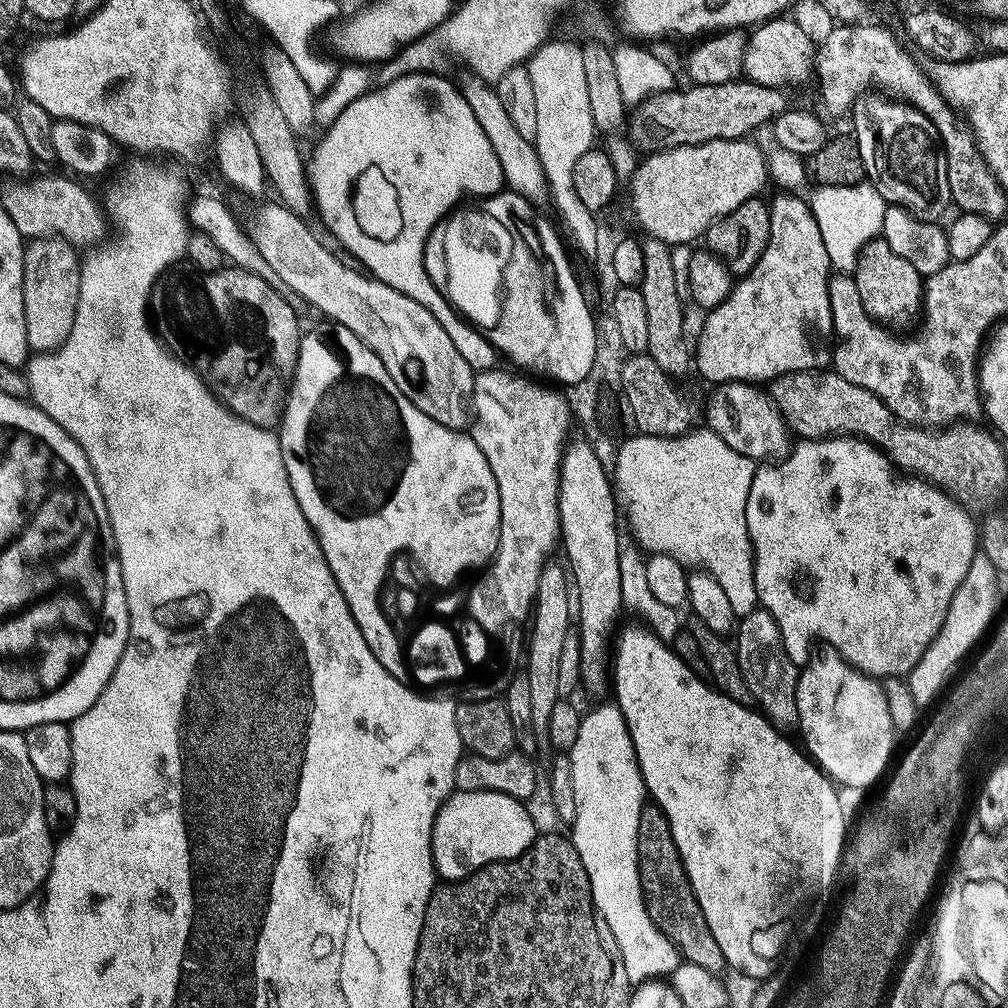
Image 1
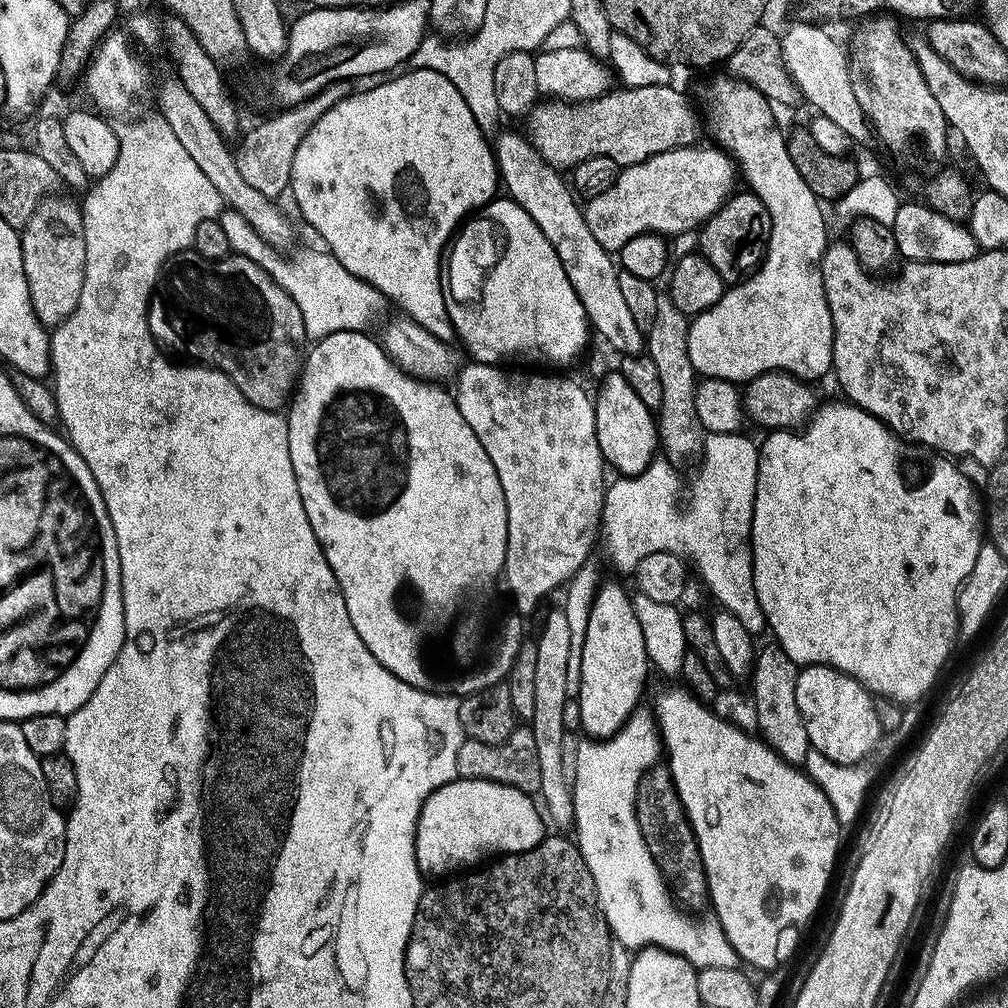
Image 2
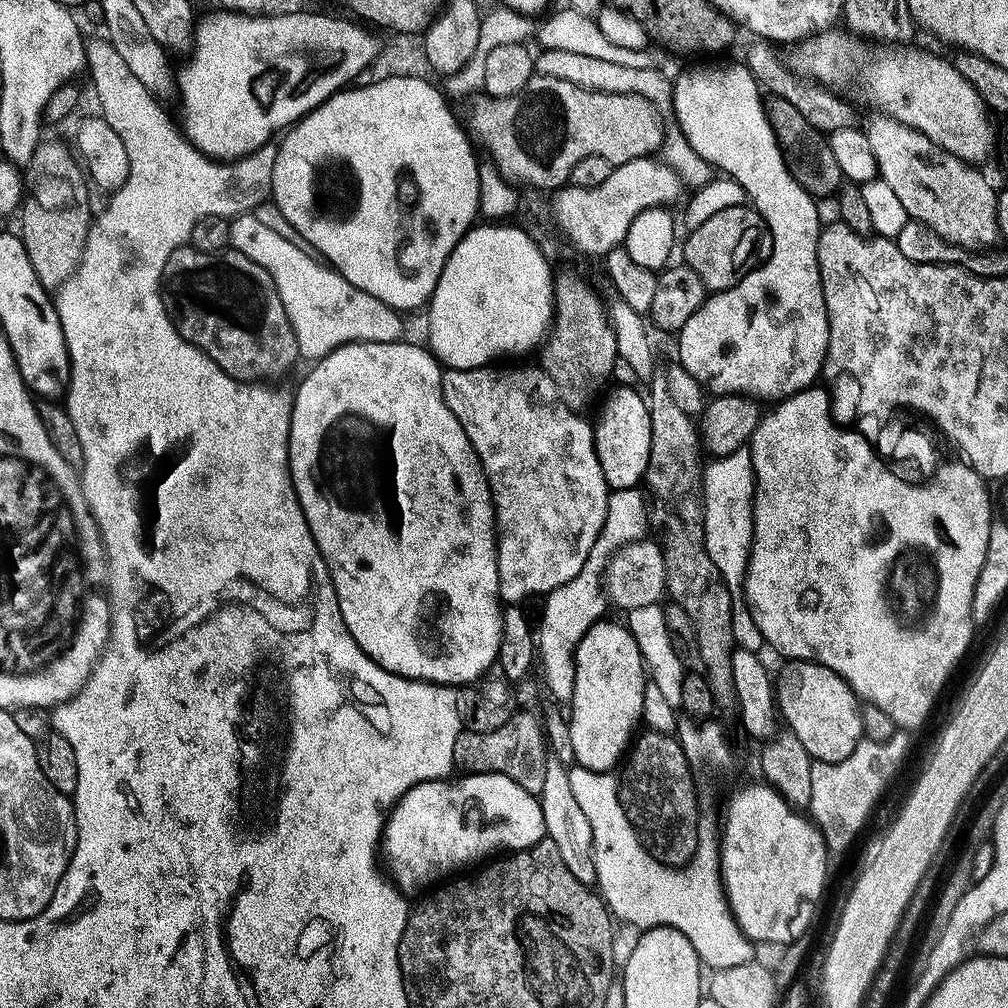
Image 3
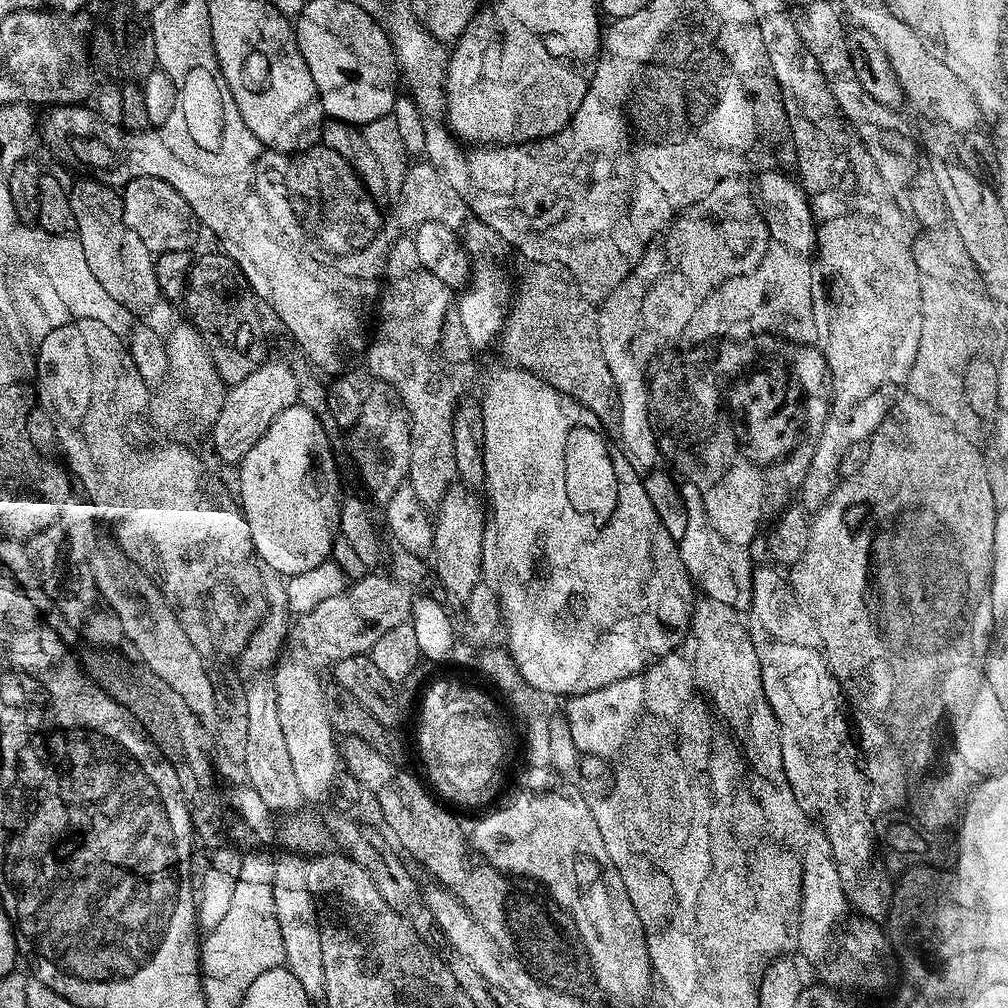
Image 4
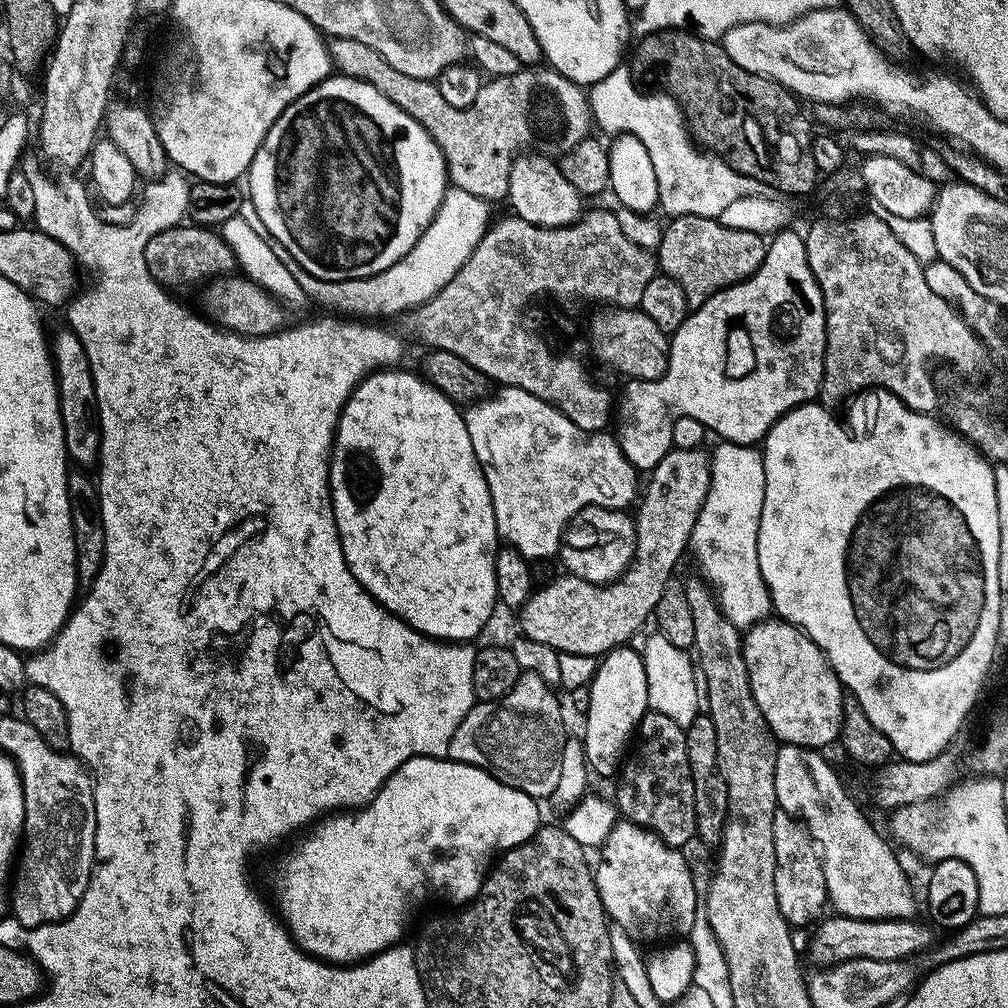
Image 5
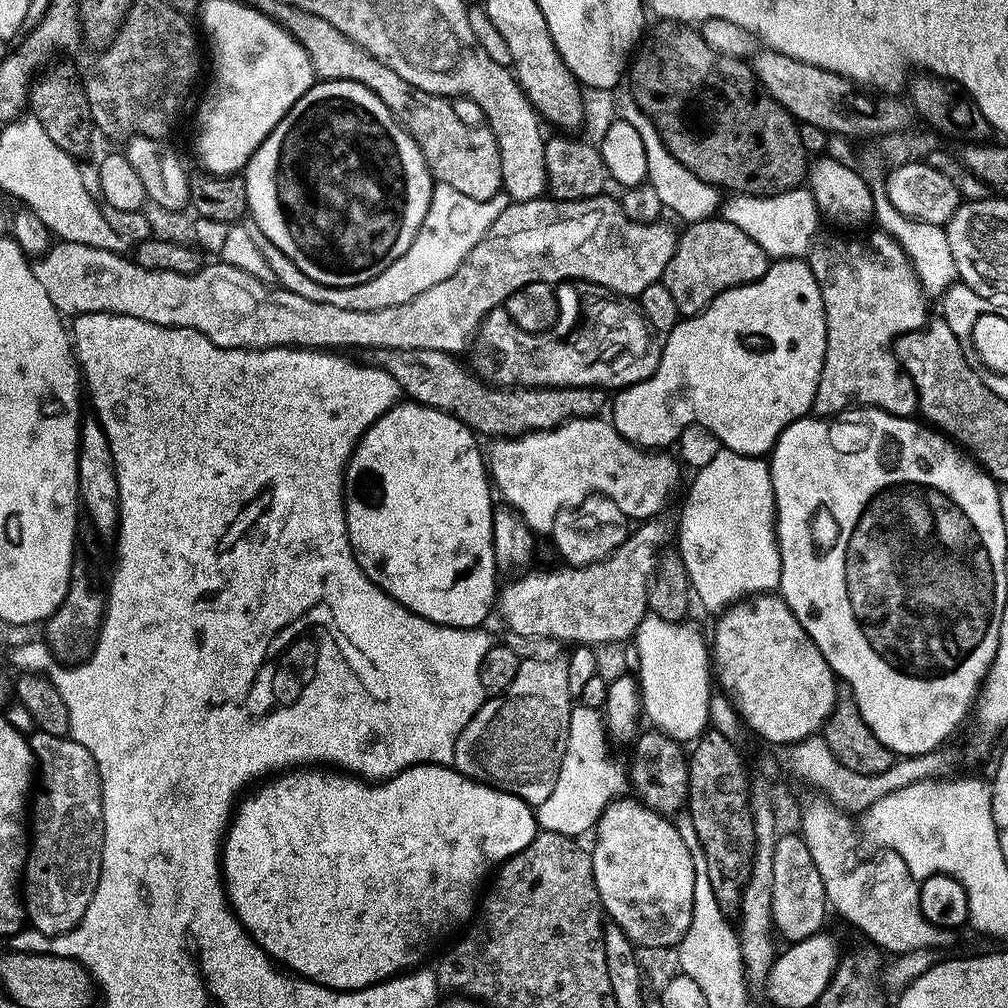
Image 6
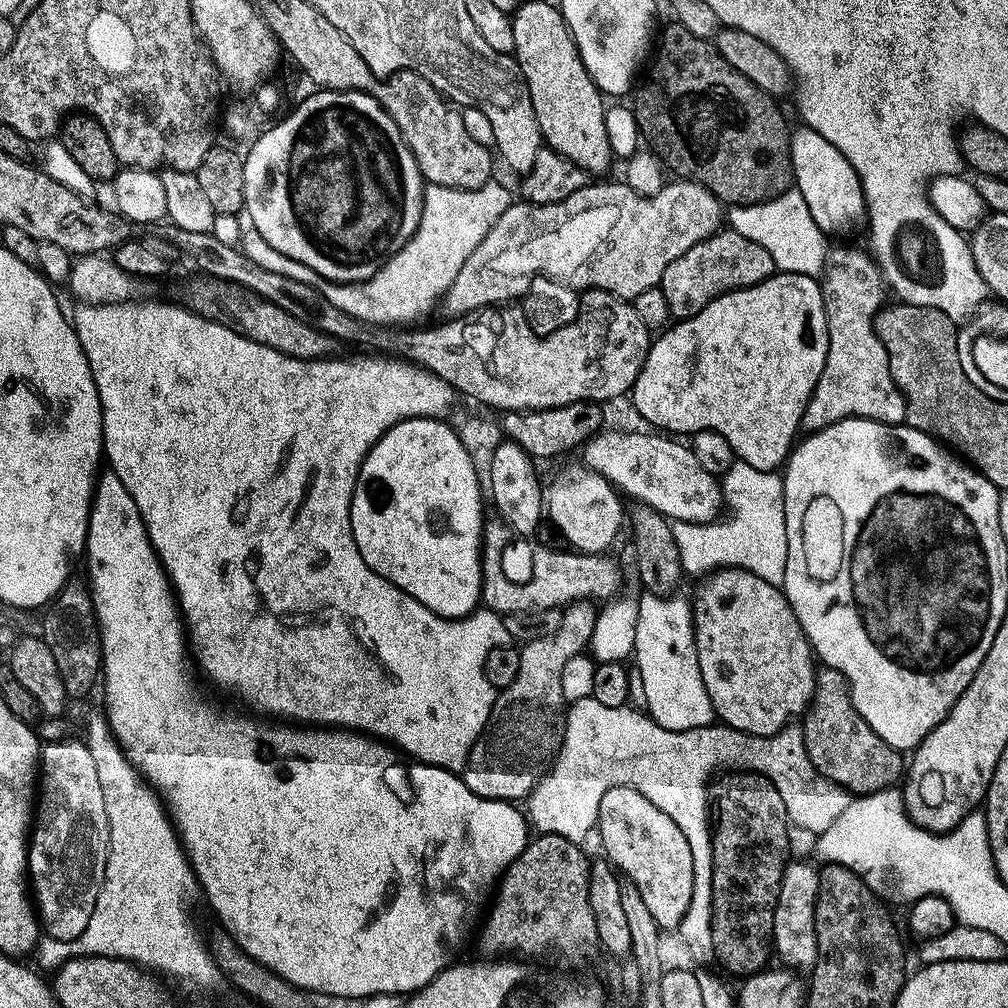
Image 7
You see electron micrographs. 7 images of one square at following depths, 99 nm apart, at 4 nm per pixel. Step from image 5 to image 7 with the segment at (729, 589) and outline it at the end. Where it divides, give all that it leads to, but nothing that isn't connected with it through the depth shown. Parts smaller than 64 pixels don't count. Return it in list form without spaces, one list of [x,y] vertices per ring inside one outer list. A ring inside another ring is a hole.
[[[736,460],[722,473],[722,491],[726,514],[708,524],[681,520],[672,524],[681,569],[687,575],[689,572],[704,578],[722,568],[741,568],[766,582],[783,585],[788,549],[783,475],[779,471],[754,470],[744,460]]]

